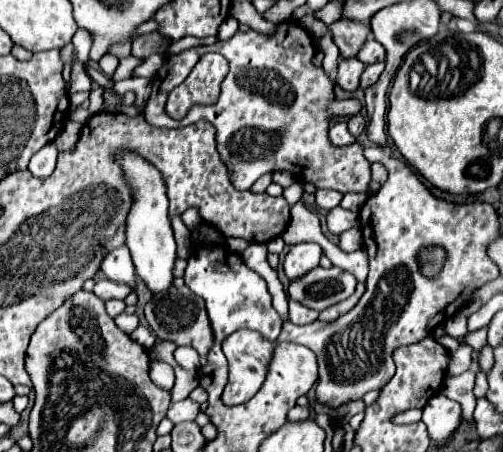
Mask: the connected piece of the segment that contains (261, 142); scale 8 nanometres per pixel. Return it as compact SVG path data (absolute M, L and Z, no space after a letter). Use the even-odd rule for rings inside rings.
M287 19L277 25L273 35L257 35L257 31L235 33L227 41L169 55L151 79L153 91L145 109L145 119L153 127L177 129L205 117L217 129L217 153L227 165L231 183L237 189L249 189L265 173L291 171L297 181L313 183L317 189L367 193L371 163L363 157L363 147L359 143L333 147L327 139L329 121L333 117L359 113L361 103L357 99L335 101L335 83L327 77L323 67L313 65L315 53L315 41L311 41L305 27L295 19ZM209 51L221 53L229 61L229 73L221 83L219 101L213 105L197 105L197 111L191 111L181 121L171 119L165 111L169 93L187 79L201 53Z

